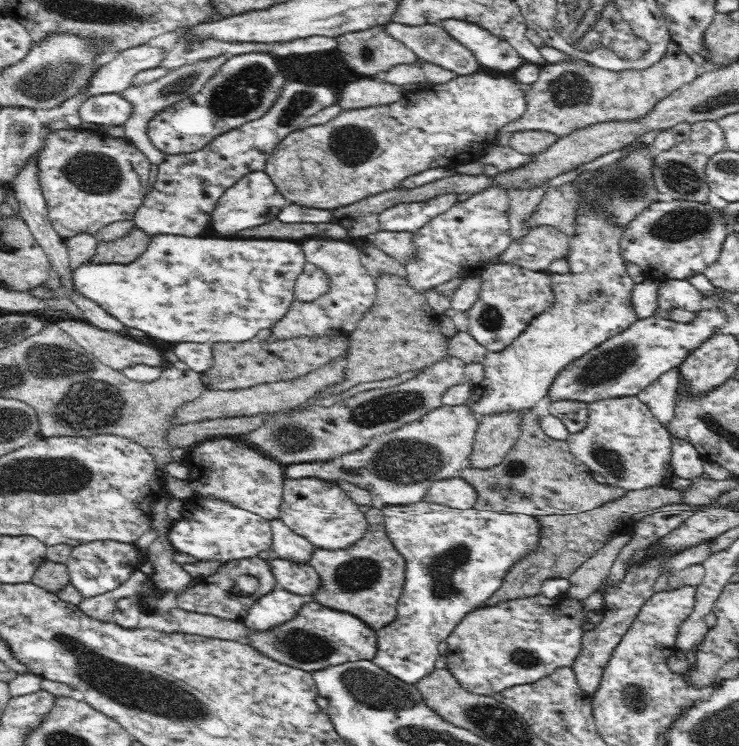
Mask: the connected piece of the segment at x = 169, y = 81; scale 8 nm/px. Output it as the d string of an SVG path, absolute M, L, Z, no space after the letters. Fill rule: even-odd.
M226 54L214 56L214 58L200 59L190 64L169 70L168 74L149 84L140 86L133 85L124 90L122 97L126 97L132 103L132 116L123 124L125 136L150 160L155 166L160 166L167 158L164 152L156 149L147 135L147 124L152 117L155 117L161 110L188 98L202 90L206 82L214 75L219 68L229 59Z

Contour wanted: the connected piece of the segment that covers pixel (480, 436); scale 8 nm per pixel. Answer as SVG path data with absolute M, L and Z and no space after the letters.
M520 412L490 414L479 418L468 467L486 470L498 466L520 436Z

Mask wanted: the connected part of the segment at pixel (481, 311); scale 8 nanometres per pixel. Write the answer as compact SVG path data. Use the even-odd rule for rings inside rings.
M506 258L500 262L488 265L482 271L480 289L480 295L476 304L466 312L469 320L468 331L488 353L500 352L506 346L512 344L512 341L528 328L529 322L532 322L533 318L548 310L552 306L554 299L556 299L556 296L553 294L549 273L528 270L525 267L511 263Z

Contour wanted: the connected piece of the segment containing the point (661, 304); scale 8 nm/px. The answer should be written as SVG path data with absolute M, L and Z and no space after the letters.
M688 279L658 280L658 296L656 296L656 308L654 315L670 320L672 310L688 310L700 312L700 302L705 299L704 294L698 288L691 285Z

